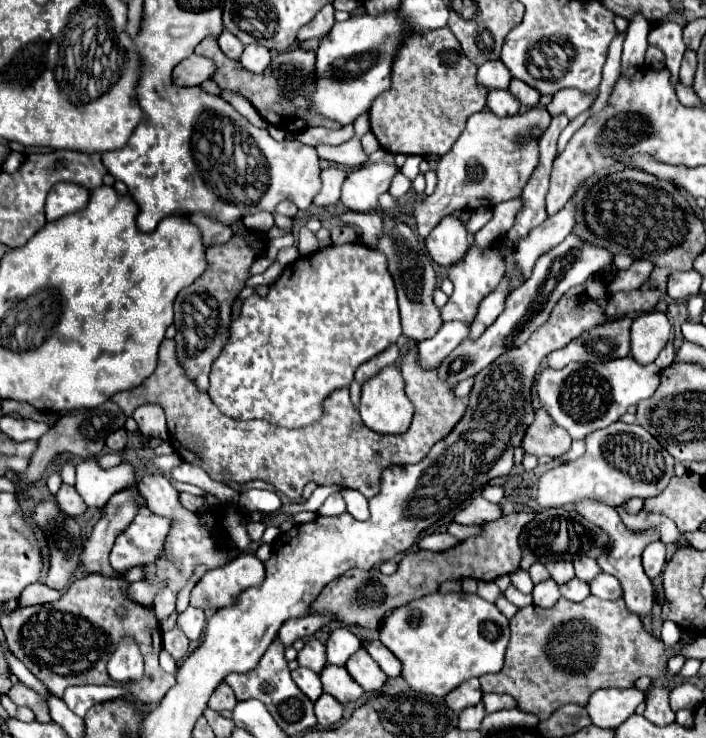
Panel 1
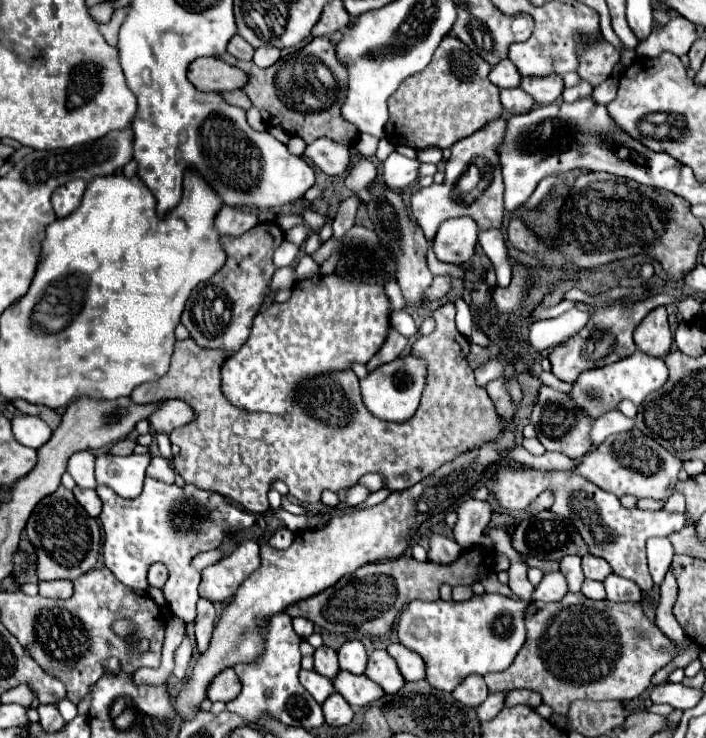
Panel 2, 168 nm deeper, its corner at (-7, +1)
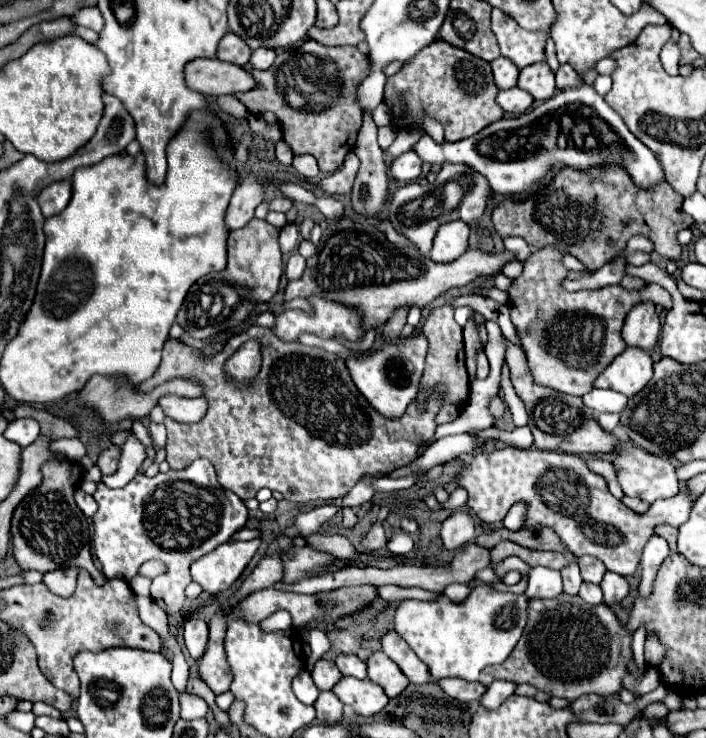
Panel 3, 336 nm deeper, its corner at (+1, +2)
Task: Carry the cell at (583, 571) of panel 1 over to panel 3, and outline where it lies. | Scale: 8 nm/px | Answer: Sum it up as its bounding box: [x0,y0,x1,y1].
[577,556,607,584]

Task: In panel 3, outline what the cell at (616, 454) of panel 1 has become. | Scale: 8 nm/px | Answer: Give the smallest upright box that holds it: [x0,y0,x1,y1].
[613,442,679,504]

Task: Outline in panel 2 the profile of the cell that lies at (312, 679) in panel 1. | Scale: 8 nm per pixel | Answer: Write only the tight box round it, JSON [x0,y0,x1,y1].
[299,671,333,703]

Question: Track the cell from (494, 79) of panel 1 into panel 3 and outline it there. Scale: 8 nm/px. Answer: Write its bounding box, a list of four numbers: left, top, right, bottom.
[491,56,519,90]

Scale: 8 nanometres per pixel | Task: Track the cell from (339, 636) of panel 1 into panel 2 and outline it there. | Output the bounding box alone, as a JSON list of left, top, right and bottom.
[339,639,367,675]

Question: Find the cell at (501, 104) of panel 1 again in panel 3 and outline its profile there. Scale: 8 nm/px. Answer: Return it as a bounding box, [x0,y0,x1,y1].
[497,86,535,114]

